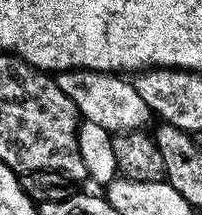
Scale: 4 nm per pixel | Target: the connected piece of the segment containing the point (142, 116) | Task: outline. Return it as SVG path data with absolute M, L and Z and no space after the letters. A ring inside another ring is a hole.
M63 69L57 74L56 80L60 91L64 91L64 95L68 95L68 99L72 99L72 103L78 108L79 118L82 121L100 123L100 127L107 129L111 135L145 130L146 124L152 120L148 103L144 103L144 99L140 99L140 91L136 91L133 80L127 79L125 76L117 73L101 73L91 69Z

